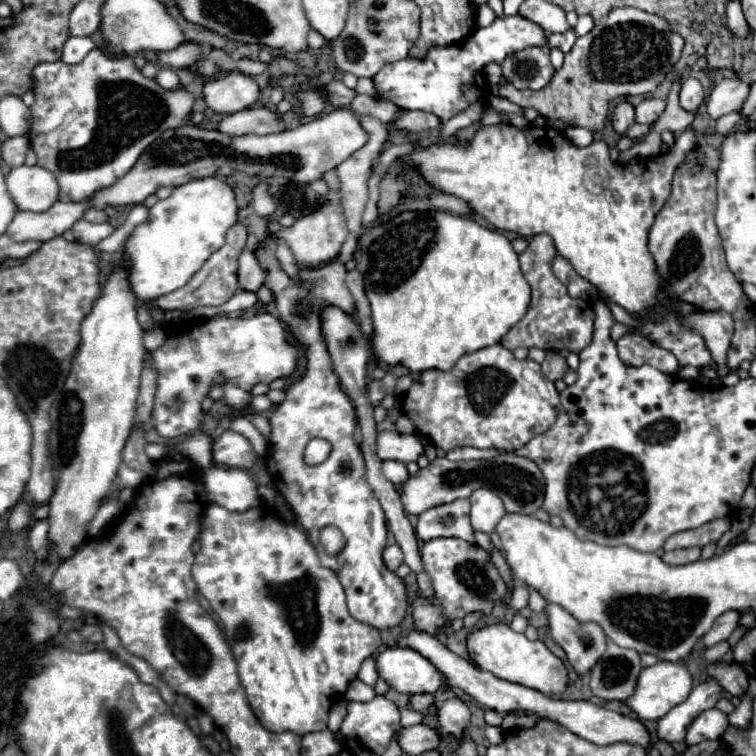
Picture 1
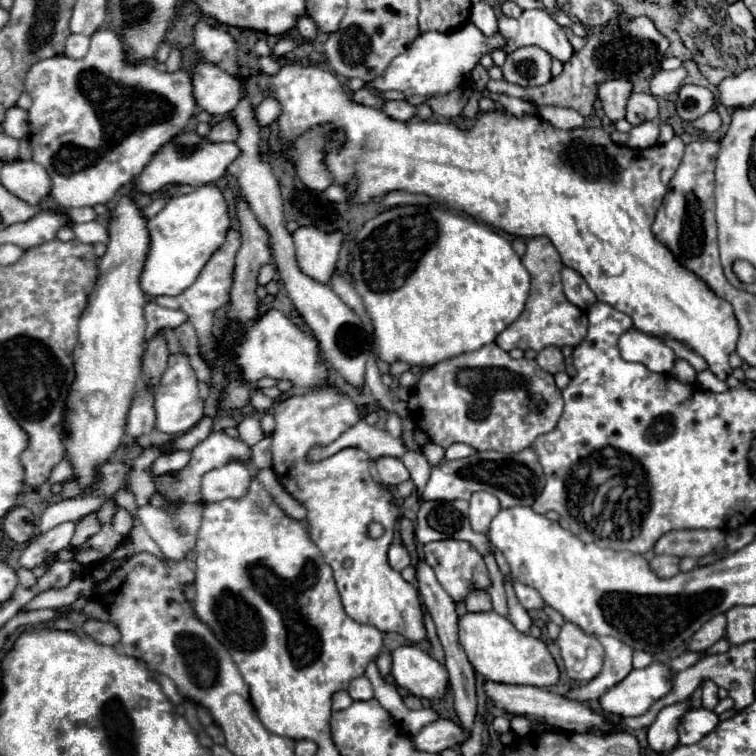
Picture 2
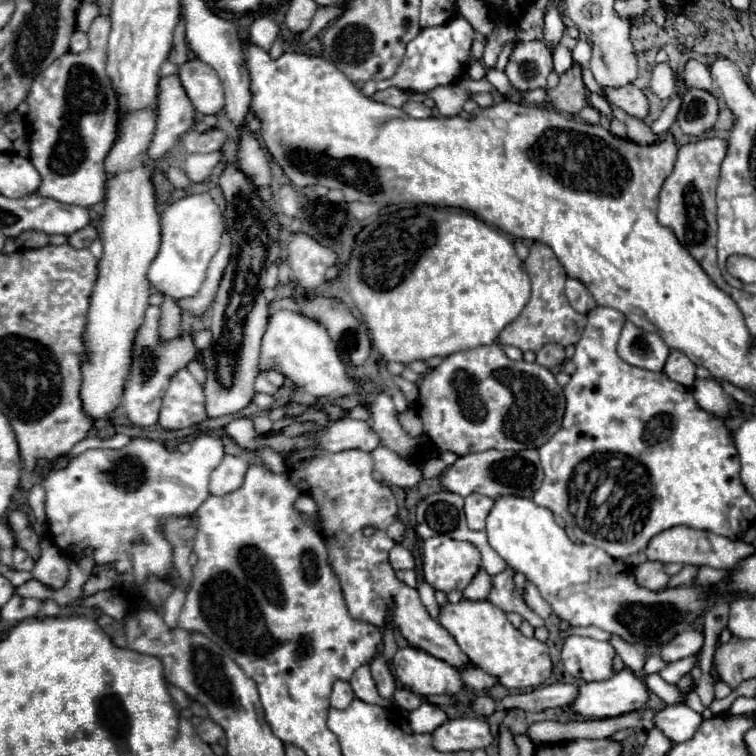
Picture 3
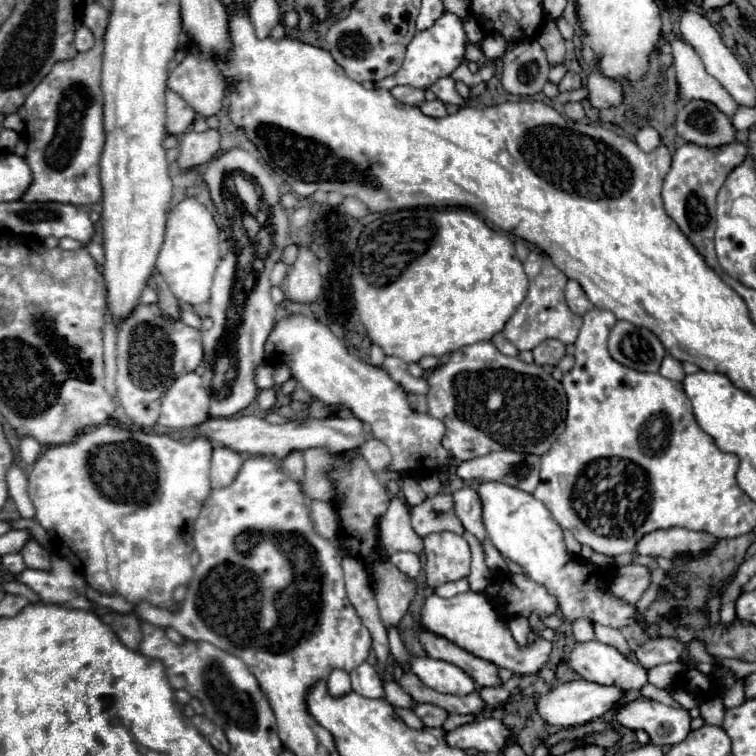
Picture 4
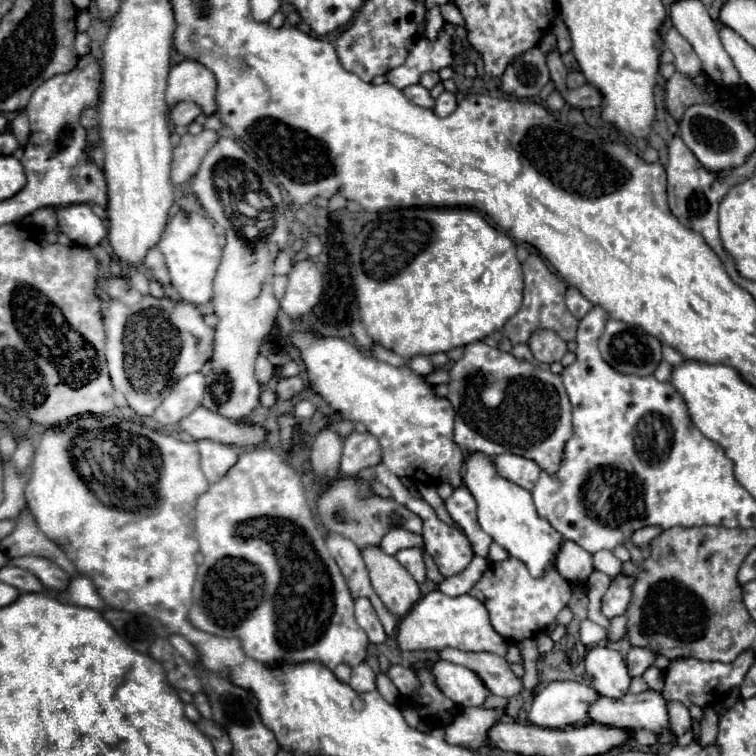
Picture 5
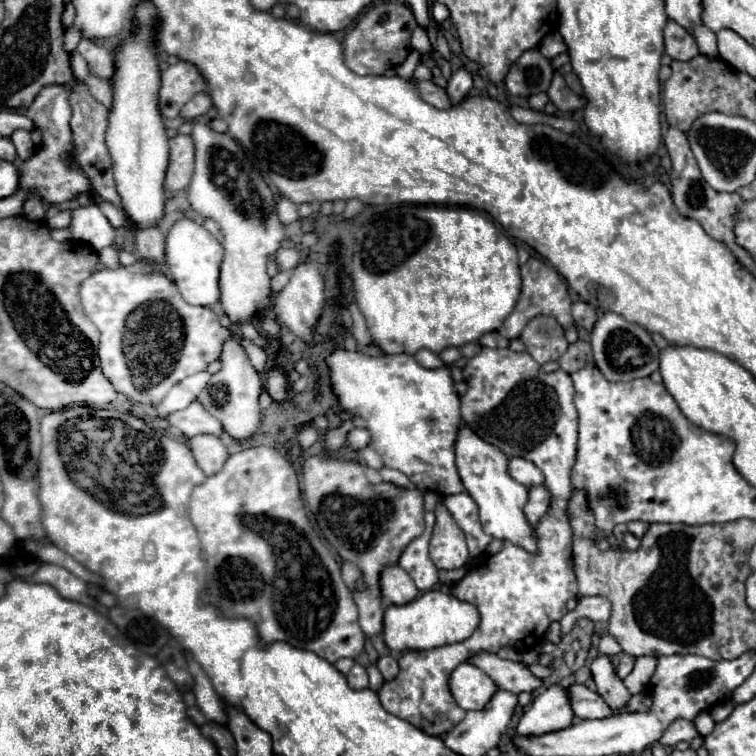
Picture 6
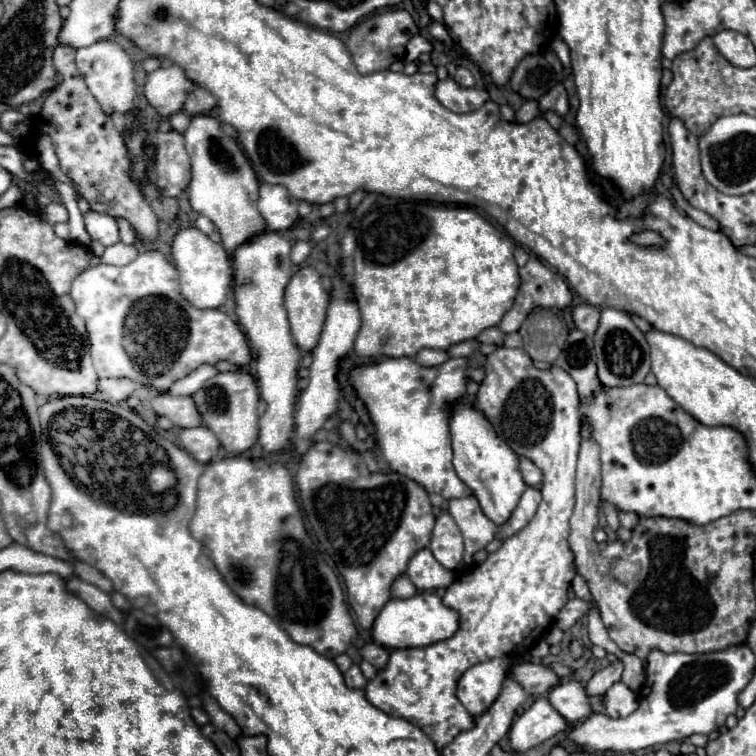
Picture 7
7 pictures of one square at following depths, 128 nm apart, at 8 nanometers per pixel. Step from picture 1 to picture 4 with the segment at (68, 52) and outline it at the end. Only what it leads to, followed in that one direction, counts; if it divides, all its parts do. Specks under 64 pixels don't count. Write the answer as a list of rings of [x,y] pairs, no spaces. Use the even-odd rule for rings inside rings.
[[[80,26],[80,28],[76,30],[76,38],[74,38],[76,50],[78,50],[78,52],[86,52],[88,48],[92,48],[92,44],[94,44],[92,32],[90,32],[86,26]]]

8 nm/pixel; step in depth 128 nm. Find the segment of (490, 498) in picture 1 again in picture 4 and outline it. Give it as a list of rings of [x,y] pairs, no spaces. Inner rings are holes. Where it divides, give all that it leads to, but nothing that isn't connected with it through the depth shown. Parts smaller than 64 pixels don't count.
[[[464,486],[462,490],[454,492],[454,504],[456,504],[456,514],[464,524],[464,528],[482,542],[486,538],[486,530],[482,524],[482,502],[476,488]]]

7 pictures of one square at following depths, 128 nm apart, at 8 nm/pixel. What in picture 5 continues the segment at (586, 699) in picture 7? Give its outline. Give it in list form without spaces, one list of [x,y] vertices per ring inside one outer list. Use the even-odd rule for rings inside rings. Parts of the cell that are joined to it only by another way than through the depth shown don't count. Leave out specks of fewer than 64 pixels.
[[[648,690],[642,694],[626,694],[622,698],[604,698],[600,696],[588,710],[588,718],[592,722],[604,724],[604,726],[614,726],[614,728],[626,728],[626,730],[634,730],[634,728],[646,728],[650,732],[654,732],[658,736],[656,748],[662,744],[670,744],[676,742],[676,736],[670,730],[670,718],[668,718],[668,710],[666,710],[666,700],[662,698],[660,692]]]

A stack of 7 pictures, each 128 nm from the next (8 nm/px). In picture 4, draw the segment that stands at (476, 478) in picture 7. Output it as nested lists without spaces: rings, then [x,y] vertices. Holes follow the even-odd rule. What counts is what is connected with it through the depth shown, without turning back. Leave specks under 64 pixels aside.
[[[480,484],[476,486],[482,506],[484,506],[484,526],[490,542],[498,548],[498,552],[516,562],[536,584],[544,586],[548,594],[558,600],[560,612],[566,620],[588,620],[592,624],[602,624],[610,628],[626,628],[630,624],[644,626],[642,614],[636,612],[634,604],[628,604],[616,598],[610,590],[614,580],[614,570],[608,568],[606,576],[604,566],[596,566],[588,560],[574,560],[564,544],[562,528],[556,524],[548,508],[536,500],[528,492],[520,492],[518,488],[506,484]],[[594,572],[594,576],[590,576]]]

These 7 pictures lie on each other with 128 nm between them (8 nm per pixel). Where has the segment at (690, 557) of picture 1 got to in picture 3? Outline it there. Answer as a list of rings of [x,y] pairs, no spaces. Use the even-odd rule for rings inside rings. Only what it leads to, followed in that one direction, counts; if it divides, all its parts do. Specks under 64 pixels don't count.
[[[644,562],[638,568],[634,568],[636,572],[636,580],[640,580],[640,584],[644,584],[646,588],[652,590],[660,590],[668,584],[670,576],[664,572],[664,564],[662,562]]]

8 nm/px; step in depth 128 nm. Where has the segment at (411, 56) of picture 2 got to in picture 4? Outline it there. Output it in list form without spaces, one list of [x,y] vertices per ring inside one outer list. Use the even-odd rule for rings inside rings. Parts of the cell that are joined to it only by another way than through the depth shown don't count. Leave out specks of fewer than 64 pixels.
[[[444,12],[444,14],[434,22],[434,26],[430,26],[428,30],[416,32],[416,36],[412,38],[412,42],[408,44],[406,60],[404,60],[402,68],[400,68],[394,76],[388,76],[388,78],[376,82],[374,88],[390,90],[390,88],[394,88],[394,86],[408,84],[408,86],[426,90],[426,88],[430,88],[438,78],[450,76],[450,74],[460,66],[460,62],[464,60],[464,52],[466,52],[466,32],[464,32],[462,20],[460,20],[456,14],[452,14],[452,12]]]

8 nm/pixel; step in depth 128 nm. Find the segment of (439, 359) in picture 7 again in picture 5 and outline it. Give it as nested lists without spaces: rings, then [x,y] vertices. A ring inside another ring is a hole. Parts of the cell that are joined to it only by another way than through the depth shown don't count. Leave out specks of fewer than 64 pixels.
[[[416,356],[416,358],[412,358],[412,360],[408,362],[408,366],[410,366],[416,374],[420,374],[420,376],[426,376],[426,374],[430,374],[430,372],[434,370],[434,366],[432,366],[432,362],[430,362],[428,356]]]

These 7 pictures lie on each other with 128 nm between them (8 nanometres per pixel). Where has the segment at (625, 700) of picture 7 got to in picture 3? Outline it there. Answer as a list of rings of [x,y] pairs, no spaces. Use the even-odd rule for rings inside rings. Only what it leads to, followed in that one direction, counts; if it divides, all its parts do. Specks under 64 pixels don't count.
[[[568,636],[562,646],[562,662],[570,676],[584,682],[608,680],[612,672],[614,648],[610,642],[598,642],[582,636]],[[654,654],[654,656],[650,656],[650,658],[646,660],[646,666],[644,666],[644,670],[642,670],[642,678],[648,676],[648,674],[654,674],[654,672],[660,672],[660,670],[664,670],[666,666],[668,666],[668,662],[662,660],[658,654]]]

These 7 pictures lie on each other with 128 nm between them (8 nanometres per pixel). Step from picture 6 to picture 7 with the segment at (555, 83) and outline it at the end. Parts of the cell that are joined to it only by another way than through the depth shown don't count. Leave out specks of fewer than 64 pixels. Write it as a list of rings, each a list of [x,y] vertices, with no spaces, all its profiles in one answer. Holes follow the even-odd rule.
[[[558,82],[554,88],[550,88],[542,98],[540,98],[540,110],[554,110],[560,116],[564,116],[568,112],[570,104],[568,104],[568,94],[564,90],[564,86]]]

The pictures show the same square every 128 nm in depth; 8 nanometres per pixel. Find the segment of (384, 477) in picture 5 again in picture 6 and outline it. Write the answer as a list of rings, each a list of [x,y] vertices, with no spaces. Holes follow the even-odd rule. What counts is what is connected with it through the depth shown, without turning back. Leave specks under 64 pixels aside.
[[[366,446],[364,450],[360,450],[360,458],[364,460],[364,464],[366,466],[370,466],[370,468],[376,468],[376,470],[380,470],[384,464],[382,464],[382,458],[376,454],[376,450],[372,448],[372,446]],[[444,504],[436,506],[436,524],[430,540],[430,558],[436,568],[456,570],[468,562],[466,538]]]

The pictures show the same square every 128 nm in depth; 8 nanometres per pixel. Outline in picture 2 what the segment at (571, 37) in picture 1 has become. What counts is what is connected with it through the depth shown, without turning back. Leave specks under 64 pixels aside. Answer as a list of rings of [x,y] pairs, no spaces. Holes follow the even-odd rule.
[[[538,8],[524,10],[520,18],[508,18],[502,14],[498,18],[498,30],[508,38],[506,54],[524,44],[536,44],[544,48],[552,58],[566,62],[574,52],[564,30],[552,20],[548,12]]]

